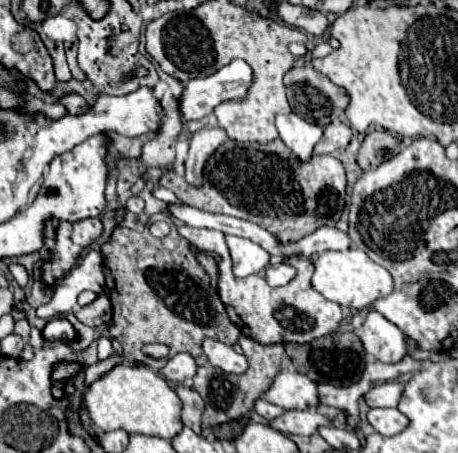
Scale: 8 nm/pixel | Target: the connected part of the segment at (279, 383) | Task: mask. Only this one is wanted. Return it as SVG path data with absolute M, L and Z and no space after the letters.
M280 371L262 397L282 409L308 409L318 405L316 383L296 371Z

